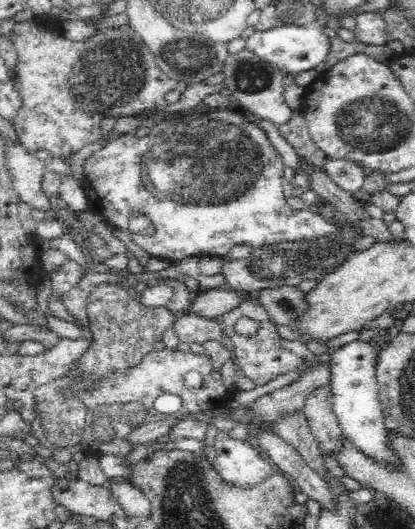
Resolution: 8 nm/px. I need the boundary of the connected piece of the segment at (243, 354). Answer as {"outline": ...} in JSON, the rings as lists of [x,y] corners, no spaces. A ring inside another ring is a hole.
{"outline":[[[252,298],[242,300],[242,304],[240,304],[238,308],[224,314],[223,317],[223,332],[230,337],[234,344],[234,352],[235,356],[238,356],[237,362],[240,365],[240,370],[242,370],[242,374],[244,374],[246,378],[250,378],[255,385],[260,386],[266,384],[270,382],[270,380],[274,380],[276,376],[280,376],[280,374],[292,372],[292,370],[300,368],[304,362],[304,358],[294,354],[294,352],[288,352],[288,350],[284,350],[284,348],[280,346],[280,334],[278,334],[275,323],[271,321],[267,311],[262,305],[258,302],[252,304]],[[242,317],[248,317],[260,323],[260,329],[257,331],[256,336],[243,336],[238,334],[234,329],[234,325]]]}

